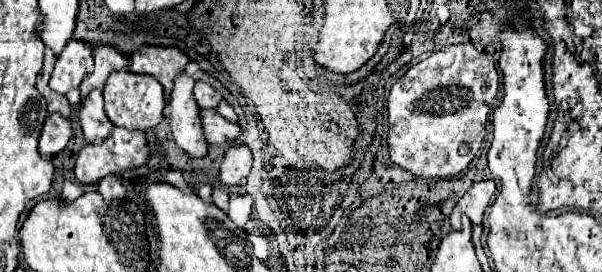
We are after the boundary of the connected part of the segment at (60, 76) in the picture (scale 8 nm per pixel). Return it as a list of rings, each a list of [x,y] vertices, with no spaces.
[[[71,39],[63,49],[59,61],[49,79],[49,87],[57,93],[67,93],[79,89],[79,83],[85,75],[93,71],[93,51],[83,41]]]

